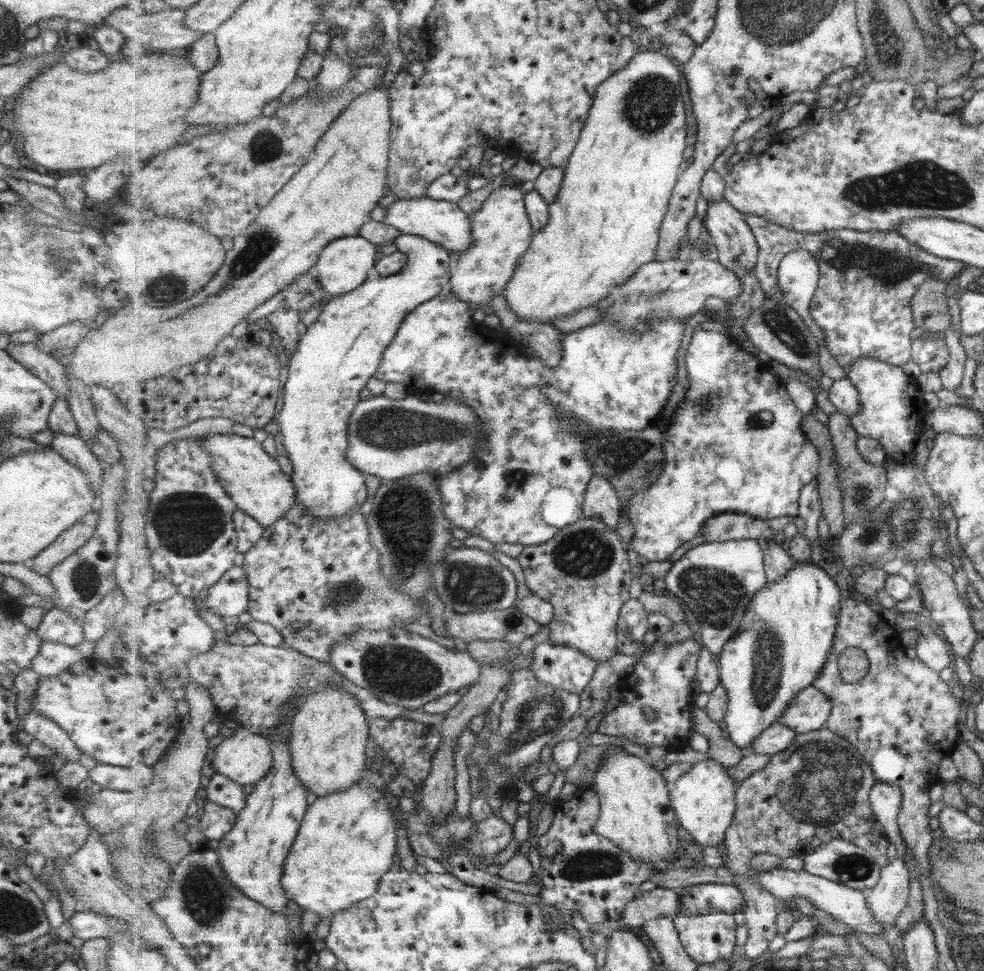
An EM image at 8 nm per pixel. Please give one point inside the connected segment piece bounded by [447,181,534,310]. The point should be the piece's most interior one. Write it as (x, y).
(502, 232)

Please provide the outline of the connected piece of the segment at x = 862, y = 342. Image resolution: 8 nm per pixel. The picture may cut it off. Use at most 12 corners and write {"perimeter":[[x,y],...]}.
{"perimeter":[[756,214],[757,279],[809,250],[811,315],[841,367],[911,361],[911,303],[961,262],[897,230],[803,234]]}

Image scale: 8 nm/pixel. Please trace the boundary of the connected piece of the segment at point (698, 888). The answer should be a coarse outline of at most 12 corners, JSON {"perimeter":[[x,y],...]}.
{"perimeter":[[732,884],[682,889],[680,914],[744,912],[744,892]]}

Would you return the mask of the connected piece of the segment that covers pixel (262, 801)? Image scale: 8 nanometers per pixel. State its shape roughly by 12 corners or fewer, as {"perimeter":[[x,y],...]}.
{"perimeter":[[293,716],[268,734],[274,765],[216,850],[234,886],[269,910],[311,791],[293,768]]}

